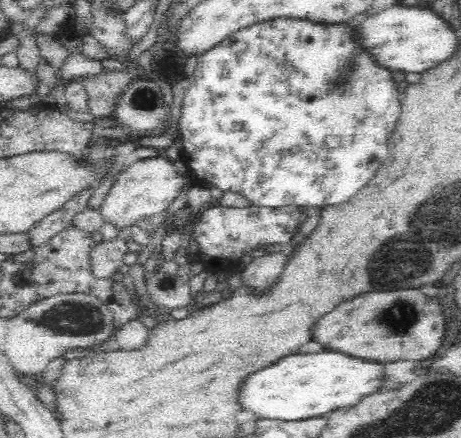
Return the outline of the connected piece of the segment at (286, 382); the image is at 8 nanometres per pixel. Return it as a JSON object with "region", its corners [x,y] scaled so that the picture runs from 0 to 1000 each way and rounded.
{"region":[[[716,801],[659,813],[642,806],[542,854],[525,881],[516,881],[514,916],[529,936],[547,941],[562,957],[668,959],[772,922],[785,904],[816,895],[831,861],[824,833],[813,826]]]}

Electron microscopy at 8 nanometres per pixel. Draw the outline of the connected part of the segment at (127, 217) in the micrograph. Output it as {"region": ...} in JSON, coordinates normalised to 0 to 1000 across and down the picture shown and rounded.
{"region":[[[354,352],[275,374],[245,411],[241,434],[217,468],[217,489],[221,489],[228,509],[243,511],[256,527],[282,521],[299,502],[336,502],[364,479],[390,445],[399,411],[403,406],[384,393],[375,370]]]}

